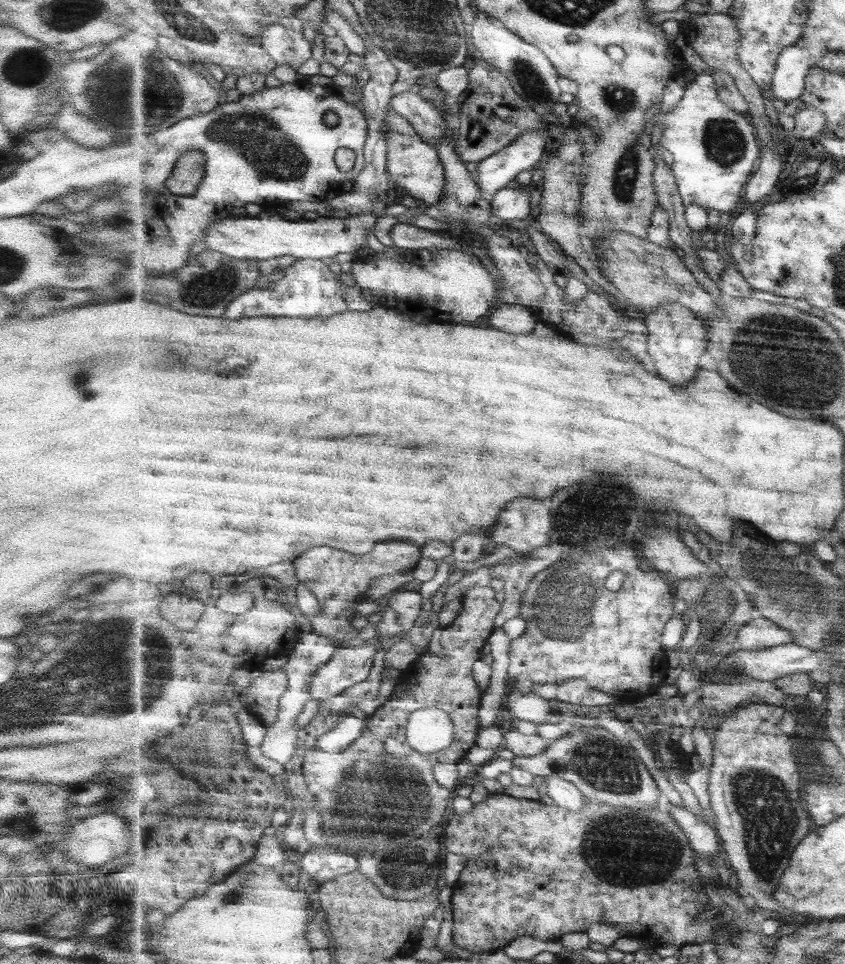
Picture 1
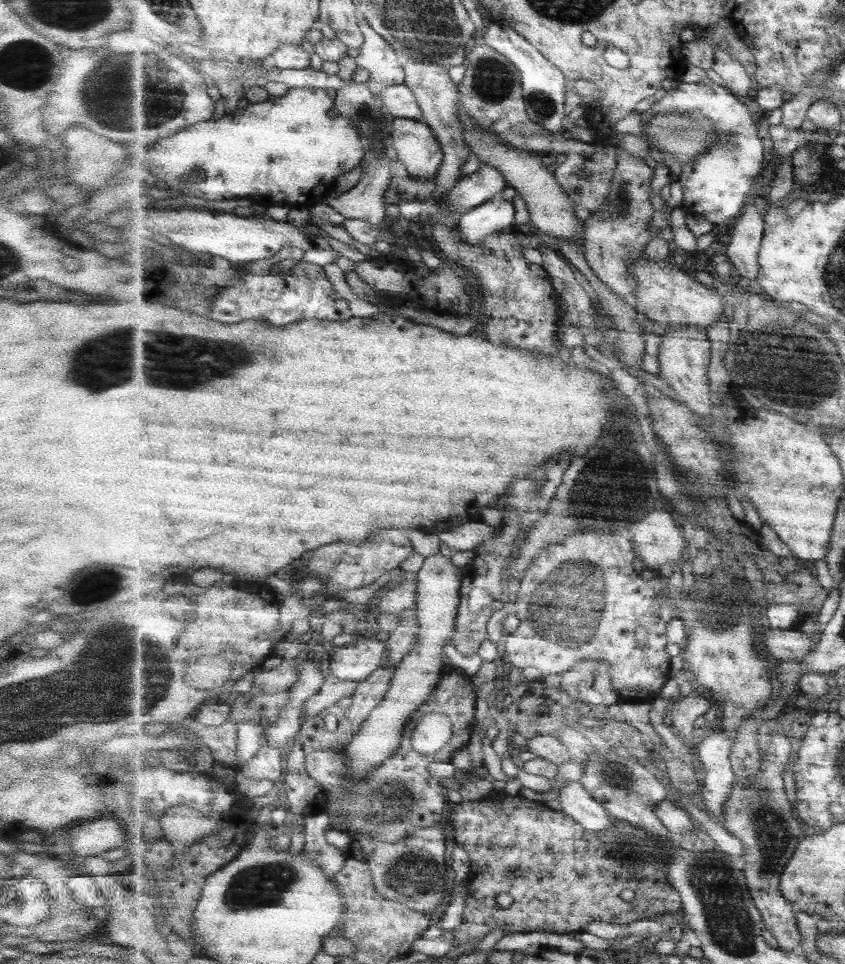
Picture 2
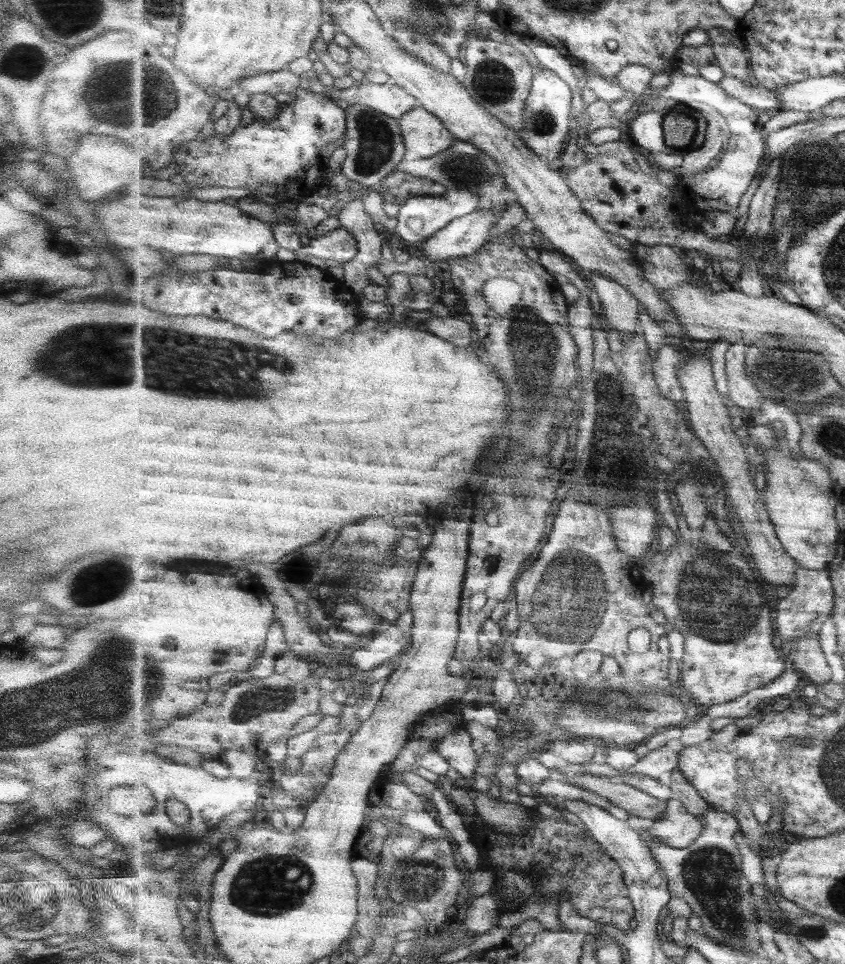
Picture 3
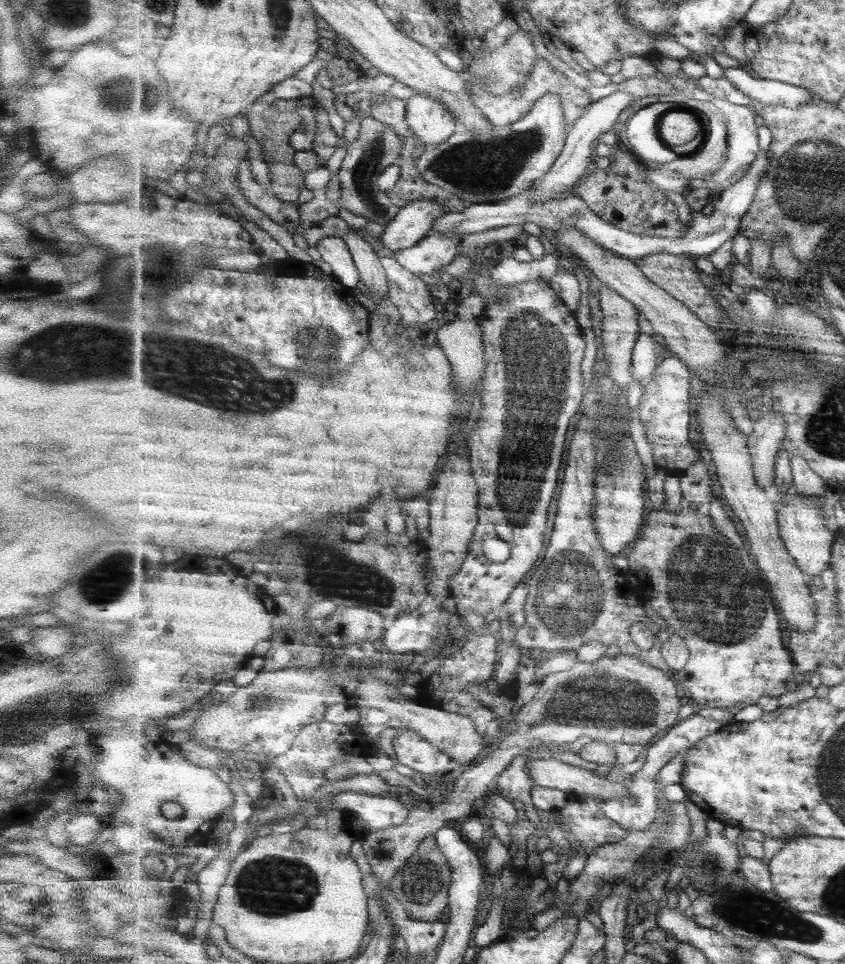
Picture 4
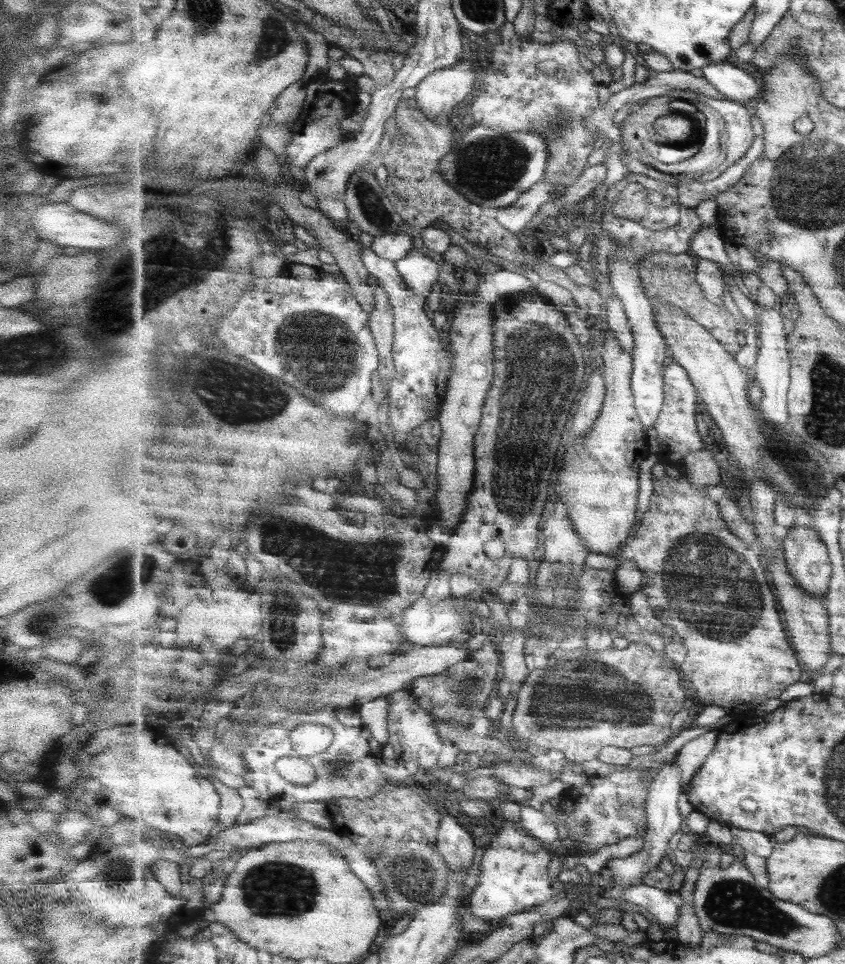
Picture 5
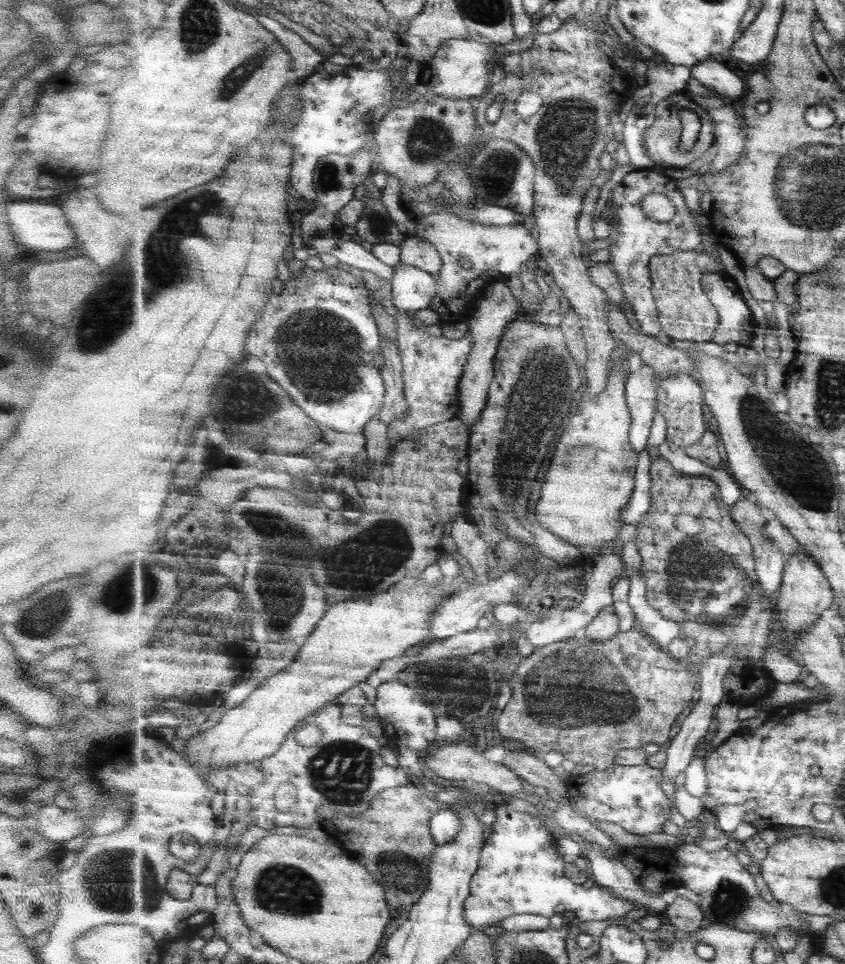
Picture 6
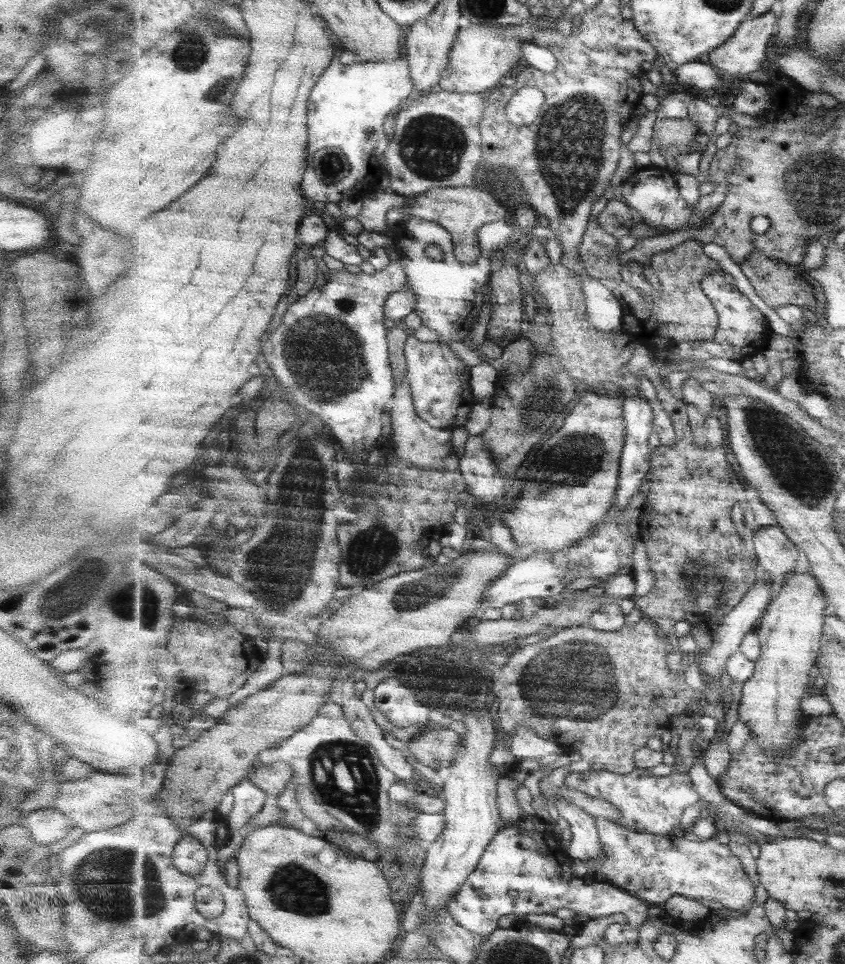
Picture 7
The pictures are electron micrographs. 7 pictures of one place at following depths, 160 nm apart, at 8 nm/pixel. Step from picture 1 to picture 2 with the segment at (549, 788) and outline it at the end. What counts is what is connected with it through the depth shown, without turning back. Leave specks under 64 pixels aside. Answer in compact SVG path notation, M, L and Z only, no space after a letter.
M580 780L566 782L559 788L558 800L561 810L587 830L597 833L612 827L612 817L607 809L587 792L587 788Z

